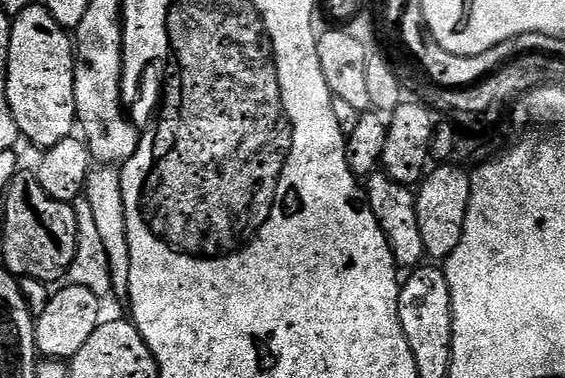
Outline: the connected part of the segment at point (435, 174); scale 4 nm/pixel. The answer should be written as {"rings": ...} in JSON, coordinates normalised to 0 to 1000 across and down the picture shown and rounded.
{"rings":[[[788,429],[773,447],[768,442],[736,500],[742,608],[752,675],[766,693],[786,693],[798,661],[812,651],[812,630],[819,630],[819,587],[827,587],[827,545],[834,524],[832,458],[805,437],[802,429]]]}

